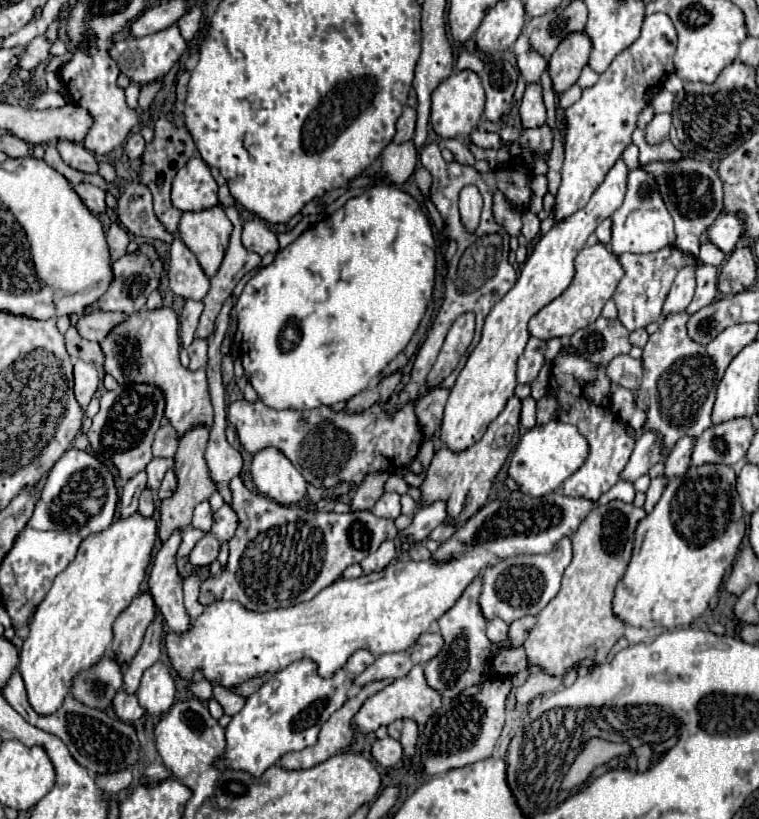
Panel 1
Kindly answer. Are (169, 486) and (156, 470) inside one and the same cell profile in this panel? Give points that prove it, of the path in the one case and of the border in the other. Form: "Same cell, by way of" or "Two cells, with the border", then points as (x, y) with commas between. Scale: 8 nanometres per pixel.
Two cells, with the border (156, 496), (158, 493), (158, 489), (160, 488), (161, 482), (165, 477), (165, 474), (170, 469), (172, 469)

